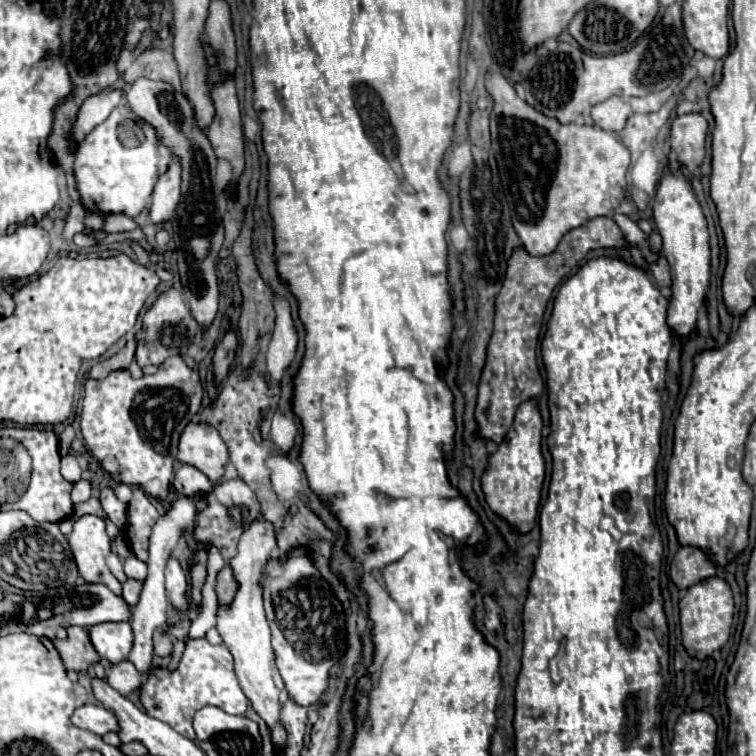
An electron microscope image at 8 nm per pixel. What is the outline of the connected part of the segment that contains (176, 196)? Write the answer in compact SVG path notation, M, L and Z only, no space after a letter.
M174 158L168 172L158 178L150 198L150 222L162 226L174 216L176 204L180 202L180 162Z

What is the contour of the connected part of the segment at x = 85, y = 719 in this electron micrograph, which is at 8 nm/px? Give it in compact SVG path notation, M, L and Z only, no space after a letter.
M84 704L84 706L76 708L72 714L72 724L82 730L100 734L100 736L104 736L106 732L112 732L112 730L118 732L116 716L112 716L112 712L108 712L106 708L94 706L94 704Z

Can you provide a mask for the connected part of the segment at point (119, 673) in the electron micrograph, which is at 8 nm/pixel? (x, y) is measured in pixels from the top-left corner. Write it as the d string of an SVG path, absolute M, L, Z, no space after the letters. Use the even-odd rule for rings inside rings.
M124 660L120 664L114 664L110 668L110 674L108 674L106 680L122 696L128 696L130 692L138 690L140 684L142 684L142 676L140 676L140 672L134 668L134 664L130 660Z

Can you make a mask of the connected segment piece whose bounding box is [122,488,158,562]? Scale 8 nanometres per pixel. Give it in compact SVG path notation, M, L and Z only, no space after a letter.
M136 488L132 500L128 502L128 524L122 530L130 550L142 562L148 560L148 534L158 520L158 510L150 502L150 496Z

